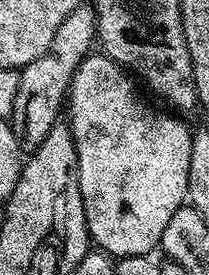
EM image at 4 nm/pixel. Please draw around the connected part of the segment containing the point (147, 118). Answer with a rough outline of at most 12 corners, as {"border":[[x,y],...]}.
{"border":[[102,51],[69,90],[87,231],[146,257],[187,201],[192,126]]}

